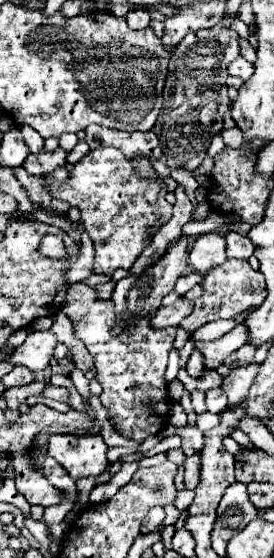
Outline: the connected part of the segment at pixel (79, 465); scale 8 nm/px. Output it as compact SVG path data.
M50 436L48 454L76 482L84 476L100 476L108 468L108 446L102 436Z

